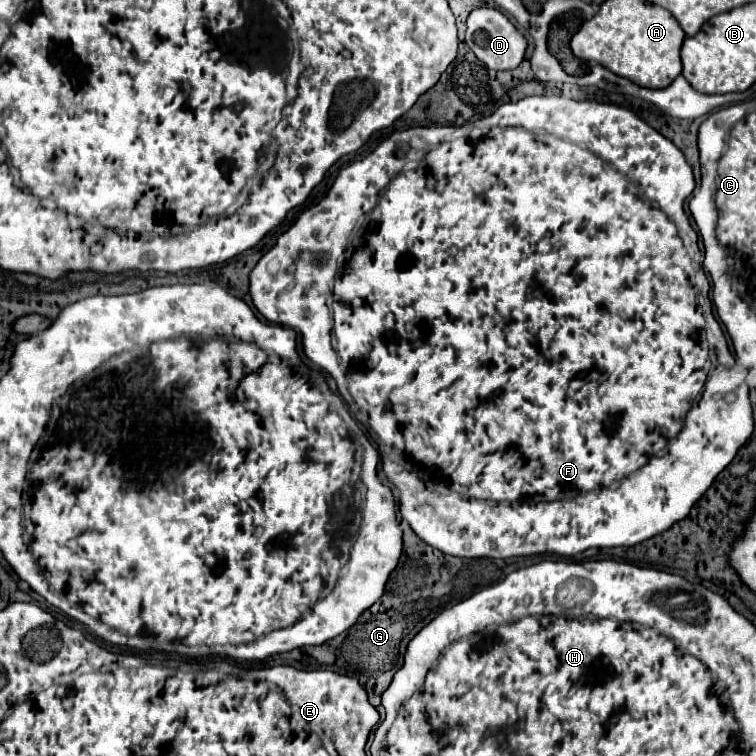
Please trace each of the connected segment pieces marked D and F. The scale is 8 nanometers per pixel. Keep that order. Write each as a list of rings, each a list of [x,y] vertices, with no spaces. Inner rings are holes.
[[[490,7],[474,9],[468,15],[466,45],[474,51],[474,55],[488,69],[494,69],[494,71],[516,69],[520,65],[520,61],[524,59],[524,51],[526,51],[526,39],[524,39],[524,35],[506,19],[506,15],[502,15],[498,9],[490,9]]]
[[[560,95],[526,97],[526,99],[519,100],[516,103],[502,104],[491,115],[462,126],[441,127],[441,125],[434,124],[433,126],[416,126],[404,130],[395,130],[388,139],[384,139],[363,159],[357,159],[344,167],[338,173],[338,177],[336,177],[332,189],[328,191],[328,195],[322,201],[318,201],[316,205],[304,209],[296,217],[294,225],[288,231],[284,231],[278,237],[278,243],[258,261],[258,265],[250,273],[252,305],[256,307],[256,311],[268,323],[276,323],[276,325],[296,329],[302,335],[304,355],[312,363],[316,363],[318,367],[322,367],[324,371],[328,371],[334,377],[338,392],[347,403],[351,414],[371,435],[380,437],[380,441],[388,447],[388,451],[392,455],[388,455],[388,459],[382,459],[382,469],[386,473],[386,479],[398,489],[396,493],[398,493],[398,503],[400,503],[400,515],[402,515],[404,521],[408,521],[412,531],[424,543],[428,543],[430,547],[434,547],[442,553],[454,555],[454,557],[490,557],[490,559],[508,559],[508,557],[522,557],[522,555],[528,557],[528,555],[540,555],[540,553],[554,553],[554,555],[562,555],[562,557],[574,557],[576,553],[582,553],[590,547],[600,547],[600,549],[604,549],[604,547],[632,547],[636,543],[642,543],[642,541],[670,529],[674,523],[686,519],[690,509],[702,499],[702,495],[708,491],[708,487],[718,477],[718,473],[726,469],[726,465],[736,457],[738,449],[752,435],[752,407],[750,407],[750,399],[748,399],[748,385],[744,381],[746,373],[744,373],[744,367],[740,367],[736,363],[736,359],[732,357],[720,324],[713,314],[712,303],[708,295],[711,286],[706,275],[702,275],[705,273],[702,269],[703,255],[698,247],[698,234],[692,229],[692,225],[690,225],[690,221],[684,213],[684,201],[692,193],[692,189],[694,189],[692,169],[686,163],[682,151],[672,141],[662,137],[656,129],[648,127],[632,111],[628,111],[624,107],[618,107],[618,105],[598,103],[598,101],[574,101],[574,99],[566,99],[566,97],[560,97]],[[610,163],[618,163],[618,169],[614,169]],[[650,199],[656,201],[658,207]],[[612,263],[616,263],[616,275],[608,275],[608,267],[612,267]],[[512,351],[536,351],[536,355],[532,355],[532,359],[528,359],[528,363],[524,363],[524,367],[512,367]]]

